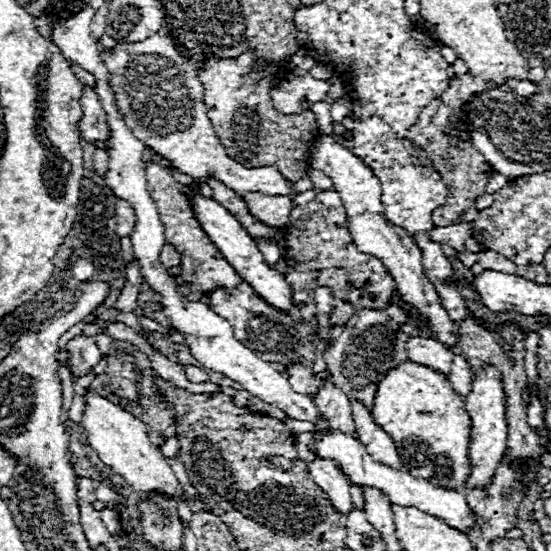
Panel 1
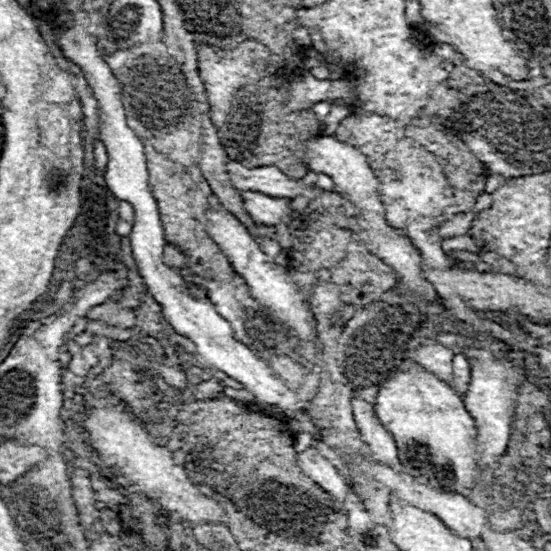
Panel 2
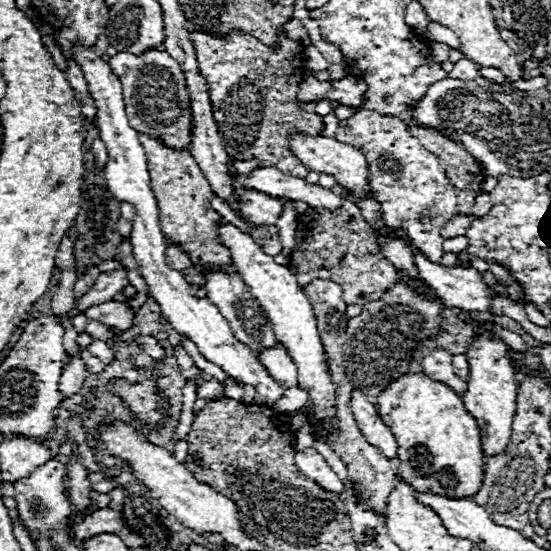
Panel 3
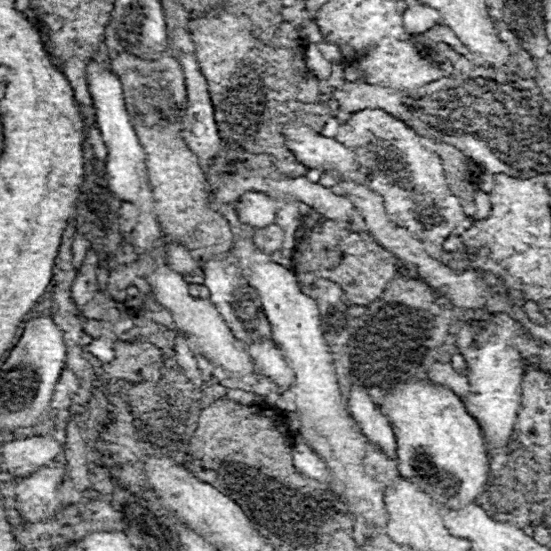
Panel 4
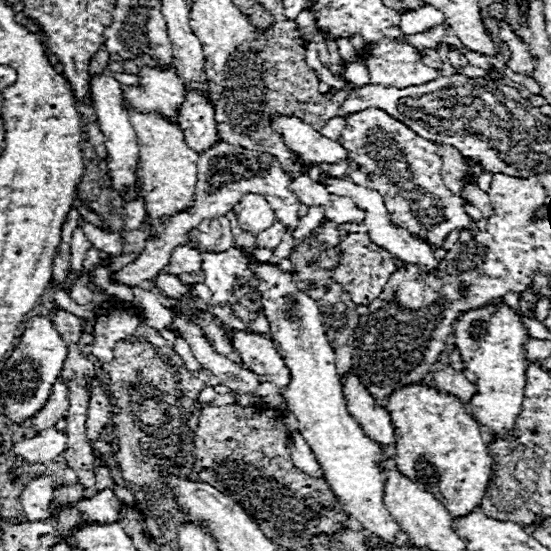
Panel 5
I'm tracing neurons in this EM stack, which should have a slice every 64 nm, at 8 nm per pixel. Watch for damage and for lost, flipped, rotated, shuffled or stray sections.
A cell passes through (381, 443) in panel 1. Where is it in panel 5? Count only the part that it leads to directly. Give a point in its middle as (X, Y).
(377, 422)

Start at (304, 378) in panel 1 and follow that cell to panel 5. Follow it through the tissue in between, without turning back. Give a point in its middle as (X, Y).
(258, 353)

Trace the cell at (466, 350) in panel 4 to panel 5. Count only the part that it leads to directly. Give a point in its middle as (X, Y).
(491, 339)

